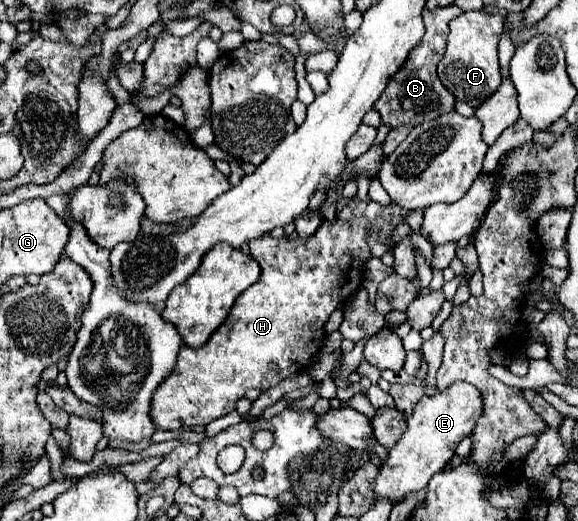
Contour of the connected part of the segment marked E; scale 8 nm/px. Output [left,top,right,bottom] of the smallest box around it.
[374,381,482,503]

